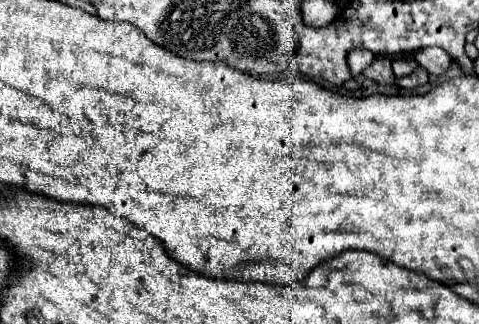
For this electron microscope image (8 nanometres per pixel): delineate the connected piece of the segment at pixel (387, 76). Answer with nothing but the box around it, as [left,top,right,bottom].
[363,58,399,88]

